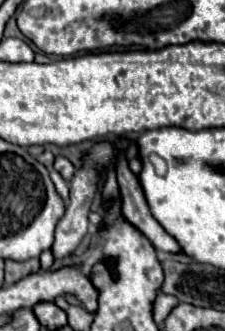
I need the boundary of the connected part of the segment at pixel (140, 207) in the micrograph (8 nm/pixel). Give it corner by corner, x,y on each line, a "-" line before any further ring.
119,143
119,159
117,159
117,181
119,181
119,191
123,199
123,215
129,223
133,223
151,243
155,245
157,251
165,253
183,253
179,243
155,221
155,217
149,211
143,187
139,183
139,177
133,173
125,161
125,149
127,143

